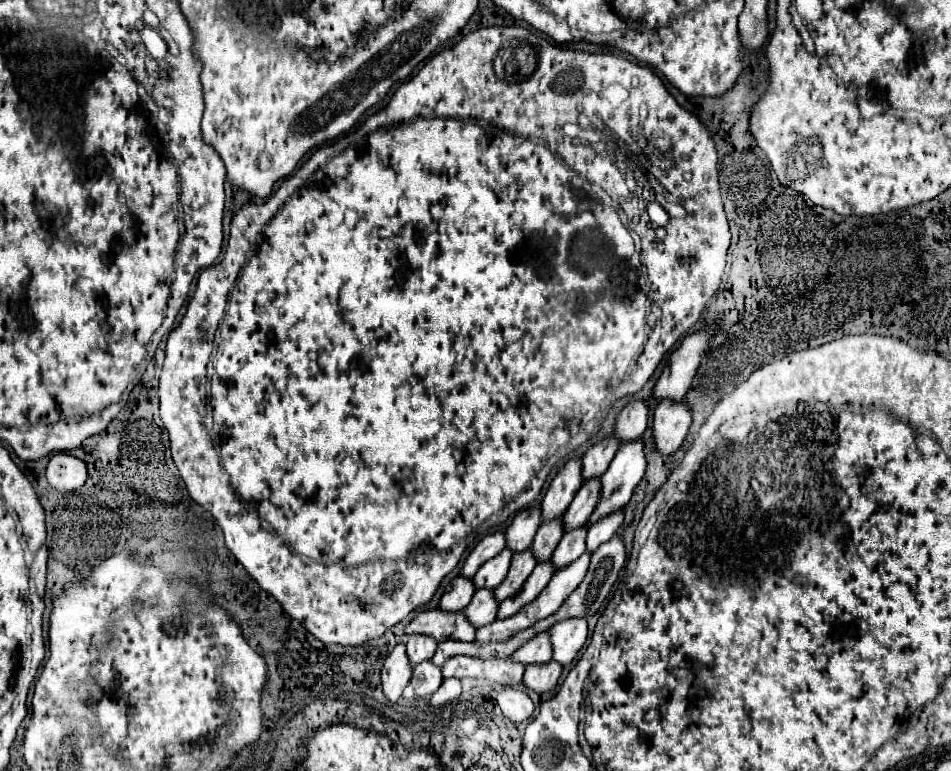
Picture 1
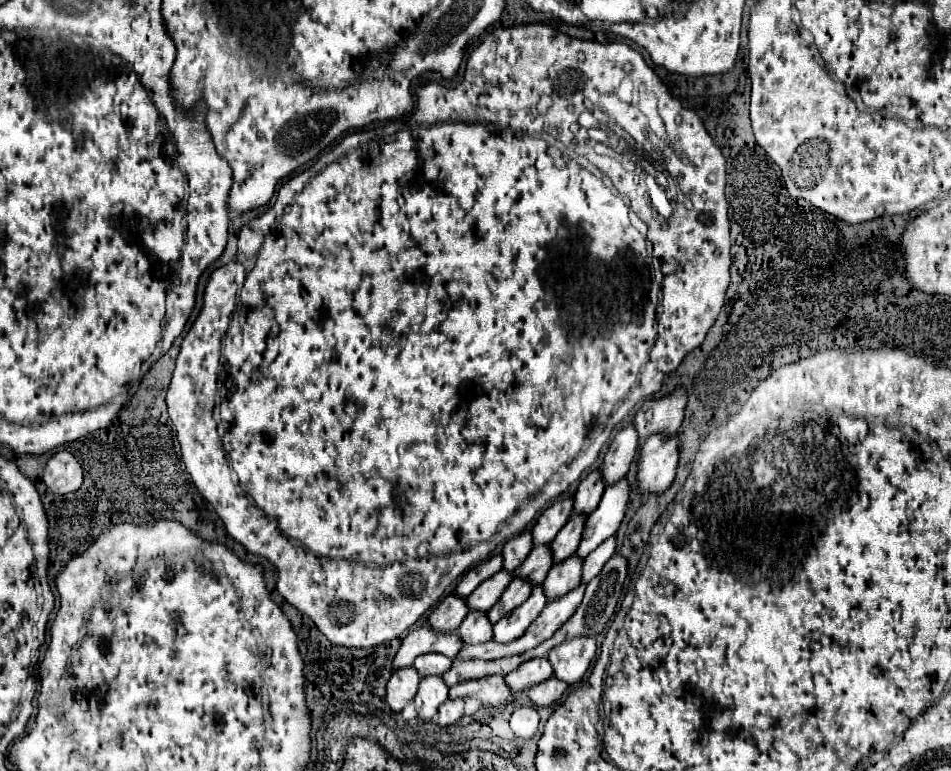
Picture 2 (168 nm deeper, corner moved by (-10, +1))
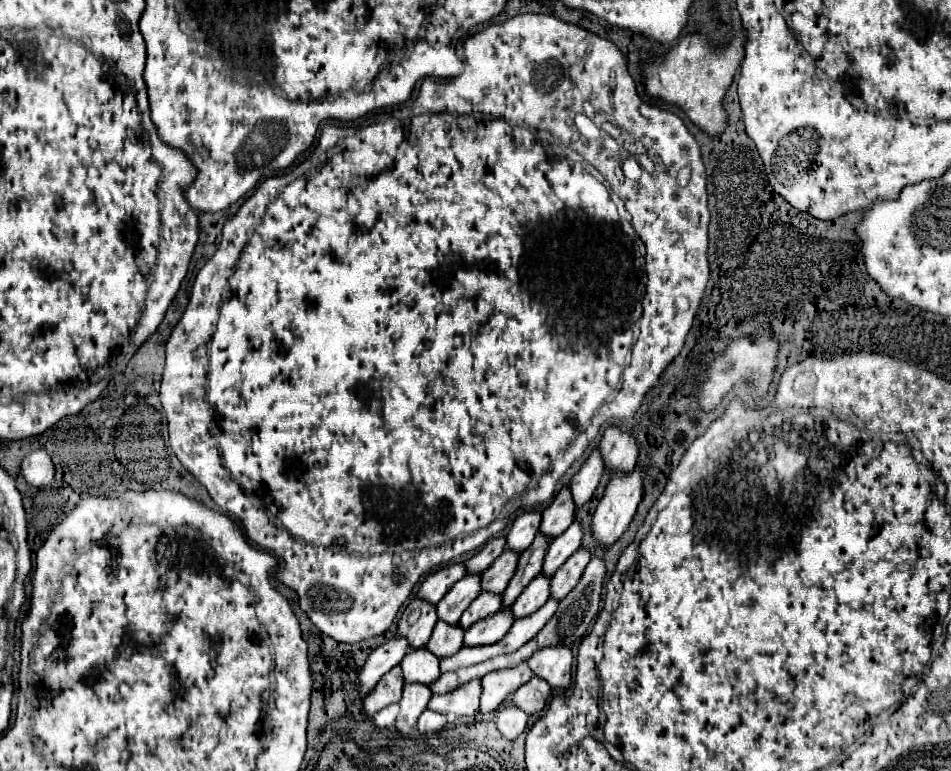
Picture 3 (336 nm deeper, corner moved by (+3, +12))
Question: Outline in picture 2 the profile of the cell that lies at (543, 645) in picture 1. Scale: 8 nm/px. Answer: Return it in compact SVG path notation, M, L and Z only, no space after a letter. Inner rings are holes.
M535 657L521 663L505 679L509 681L509 687L513 689L513 693L519 693L523 689L529 689L531 685L537 685L549 679L551 675L553 675L553 665L547 661L547 657Z

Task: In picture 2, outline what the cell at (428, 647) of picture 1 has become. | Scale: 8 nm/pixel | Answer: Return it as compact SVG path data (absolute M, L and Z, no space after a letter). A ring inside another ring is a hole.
M425 653L425 655L419 655L413 665L415 665L415 669L419 671L421 677L425 677L425 675L443 675L445 669L449 669L451 659L441 655L441 653Z

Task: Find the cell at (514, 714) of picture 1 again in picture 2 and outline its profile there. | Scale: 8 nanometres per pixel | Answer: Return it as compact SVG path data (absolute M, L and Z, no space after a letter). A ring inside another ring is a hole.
M521 705L513 711L511 719L511 729L517 737L523 739L531 739L537 733L537 725L539 725L539 713L533 705Z

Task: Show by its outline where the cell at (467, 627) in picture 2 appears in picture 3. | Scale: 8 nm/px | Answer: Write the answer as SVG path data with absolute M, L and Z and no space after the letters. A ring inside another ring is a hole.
M438 622L434 626L434 632L432 632L432 638L430 642L426 644L428 652L432 652L436 658L448 658L448 656L454 656L460 648L462 648L462 638L464 638L464 632L460 630L460 626L448 626L446 622Z

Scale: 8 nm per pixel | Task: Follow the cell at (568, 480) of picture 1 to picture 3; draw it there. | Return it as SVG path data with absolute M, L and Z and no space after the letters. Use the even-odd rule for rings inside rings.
M522 512L514 520L514 524L512 524L512 528L510 528L508 536L506 536L506 546L512 552L518 552L518 554L524 552L532 544L534 536L538 532L540 520L542 520L540 512Z

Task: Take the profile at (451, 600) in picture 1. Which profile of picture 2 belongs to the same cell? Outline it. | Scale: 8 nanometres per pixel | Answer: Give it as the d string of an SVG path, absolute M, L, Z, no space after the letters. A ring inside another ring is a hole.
M451 593L439 603L439 607L429 615L427 621L429 621L429 625L433 629L455 631L461 625L461 621L465 619L467 613L469 613L469 609L467 609L465 599L455 595L455 593Z

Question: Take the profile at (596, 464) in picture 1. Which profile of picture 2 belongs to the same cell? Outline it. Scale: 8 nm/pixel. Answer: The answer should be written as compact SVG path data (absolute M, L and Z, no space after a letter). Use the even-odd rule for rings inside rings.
M601 469L591 471L575 491L575 513L591 513L605 491Z

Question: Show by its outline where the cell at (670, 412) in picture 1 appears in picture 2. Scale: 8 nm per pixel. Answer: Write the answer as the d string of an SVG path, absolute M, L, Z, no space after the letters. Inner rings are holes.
M651 435L641 447L639 459L639 487L643 493L663 493L675 479L679 461L679 437Z

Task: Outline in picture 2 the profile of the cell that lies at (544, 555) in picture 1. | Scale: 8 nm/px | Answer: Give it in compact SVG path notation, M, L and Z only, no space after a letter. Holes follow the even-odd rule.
M535 545L529 557L521 563L519 569L515 569L513 575L529 579L533 585L541 585L553 565L553 551L551 545Z

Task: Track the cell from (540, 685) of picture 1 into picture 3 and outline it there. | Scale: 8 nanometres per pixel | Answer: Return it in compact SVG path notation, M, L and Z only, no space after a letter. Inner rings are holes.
M532 676L530 682L526 682L524 686L520 686L512 694L512 702L520 710L524 710L528 716L532 716L532 714L540 712L546 706L546 702L550 698L550 692L552 692L552 688L542 678Z

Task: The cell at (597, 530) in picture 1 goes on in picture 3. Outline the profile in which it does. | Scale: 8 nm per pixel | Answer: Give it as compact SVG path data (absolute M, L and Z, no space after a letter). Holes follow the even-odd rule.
M576 550L576 554L572 554L558 568L558 572L552 576L552 580L550 580L550 598L554 598L554 600L566 598L566 594L578 584L578 580L580 580L588 562L590 562L590 552L588 550Z

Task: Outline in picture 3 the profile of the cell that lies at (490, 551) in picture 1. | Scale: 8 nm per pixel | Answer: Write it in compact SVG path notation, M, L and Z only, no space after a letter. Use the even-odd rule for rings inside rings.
M448 564L436 572L432 572L420 586L420 590L416 592L416 596L420 600L426 600L430 604L438 604L444 594L460 580L466 576L466 568L464 564Z

